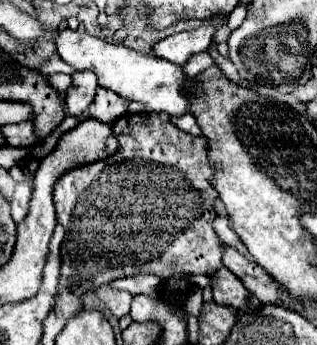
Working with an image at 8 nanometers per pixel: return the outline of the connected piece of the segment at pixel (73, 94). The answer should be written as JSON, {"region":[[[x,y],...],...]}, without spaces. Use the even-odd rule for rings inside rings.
{"region":[[[74,72],[72,74],[72,86],[66,90],[66,114],[70,116],[82,116],[82,112],[92,104],[96,94],[98,82],[94,72]]]}

